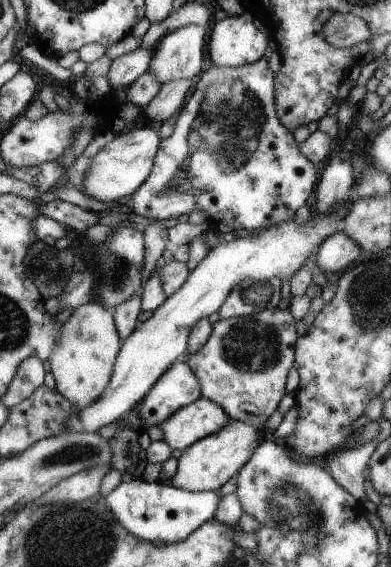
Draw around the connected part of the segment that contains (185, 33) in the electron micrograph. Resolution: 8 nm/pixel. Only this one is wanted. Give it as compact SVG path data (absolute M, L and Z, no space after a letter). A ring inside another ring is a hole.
M190 24L190 26L166 33L157 44L148 72L152 72L161 85L170 80L192 80L197 74L200 75L202 64L204 64L204 52L206 52L206 32L208 32L207 26Z

